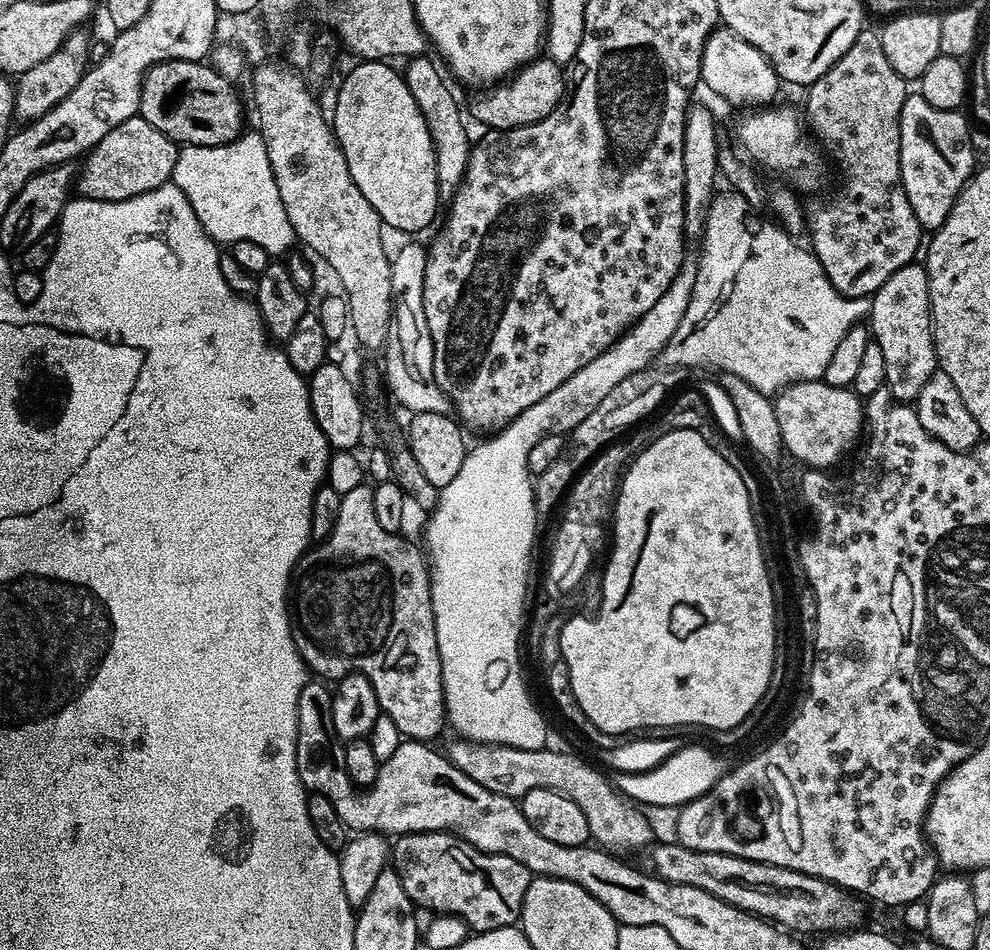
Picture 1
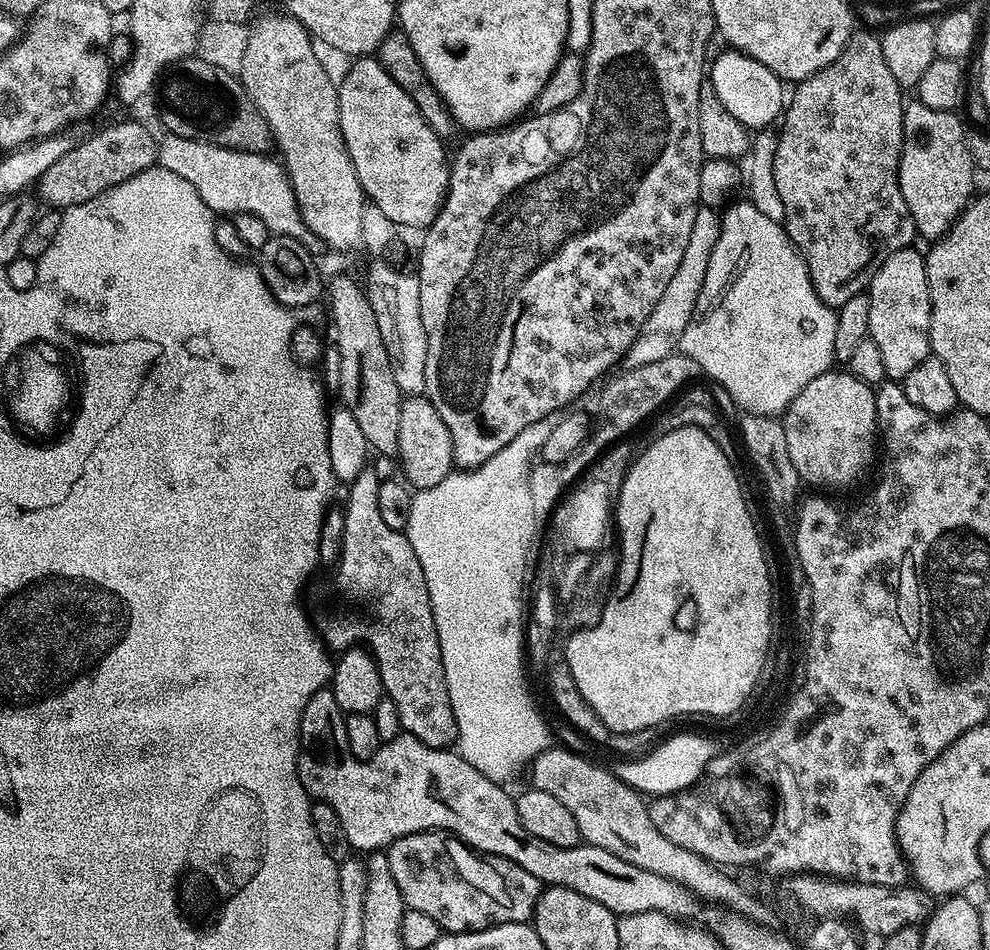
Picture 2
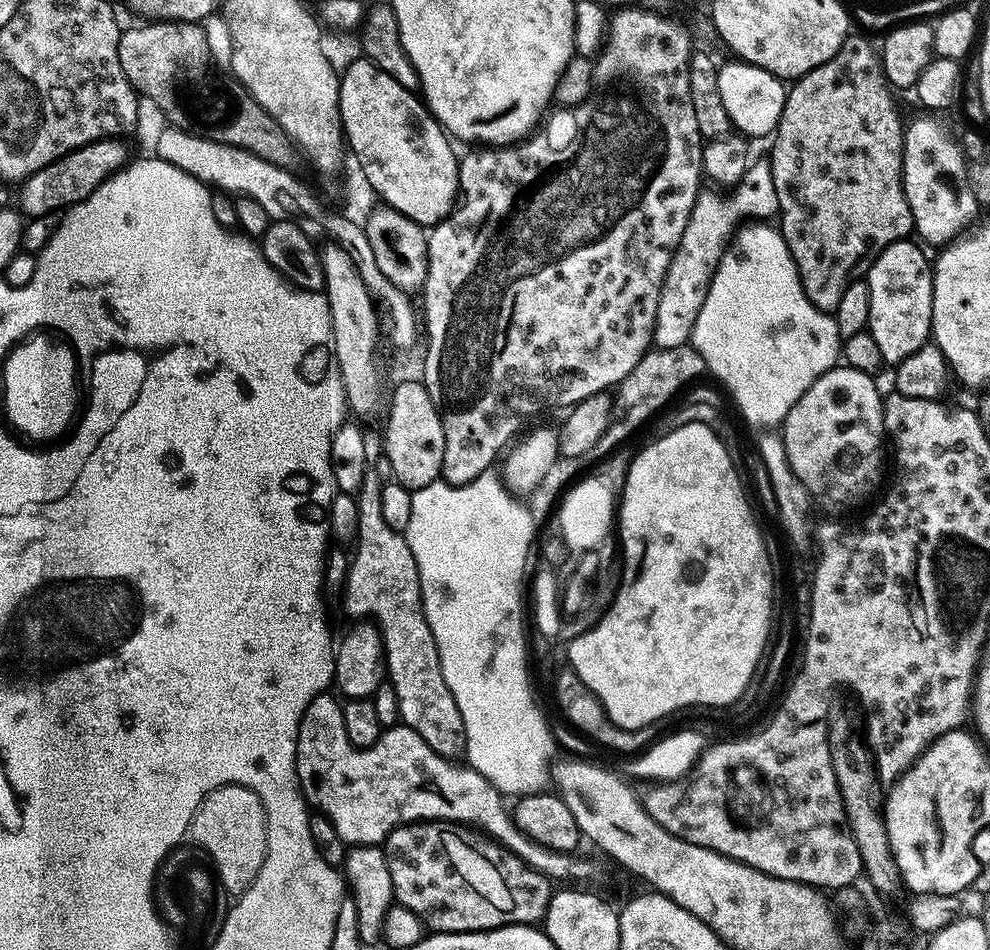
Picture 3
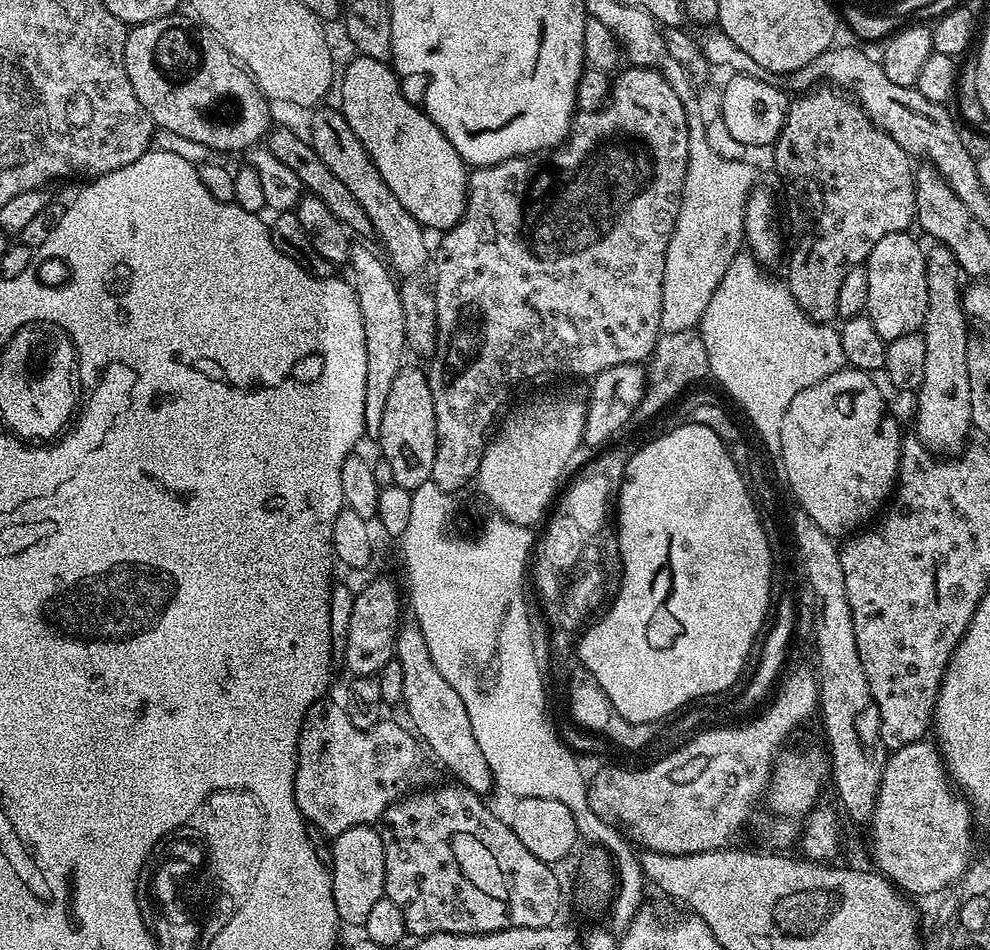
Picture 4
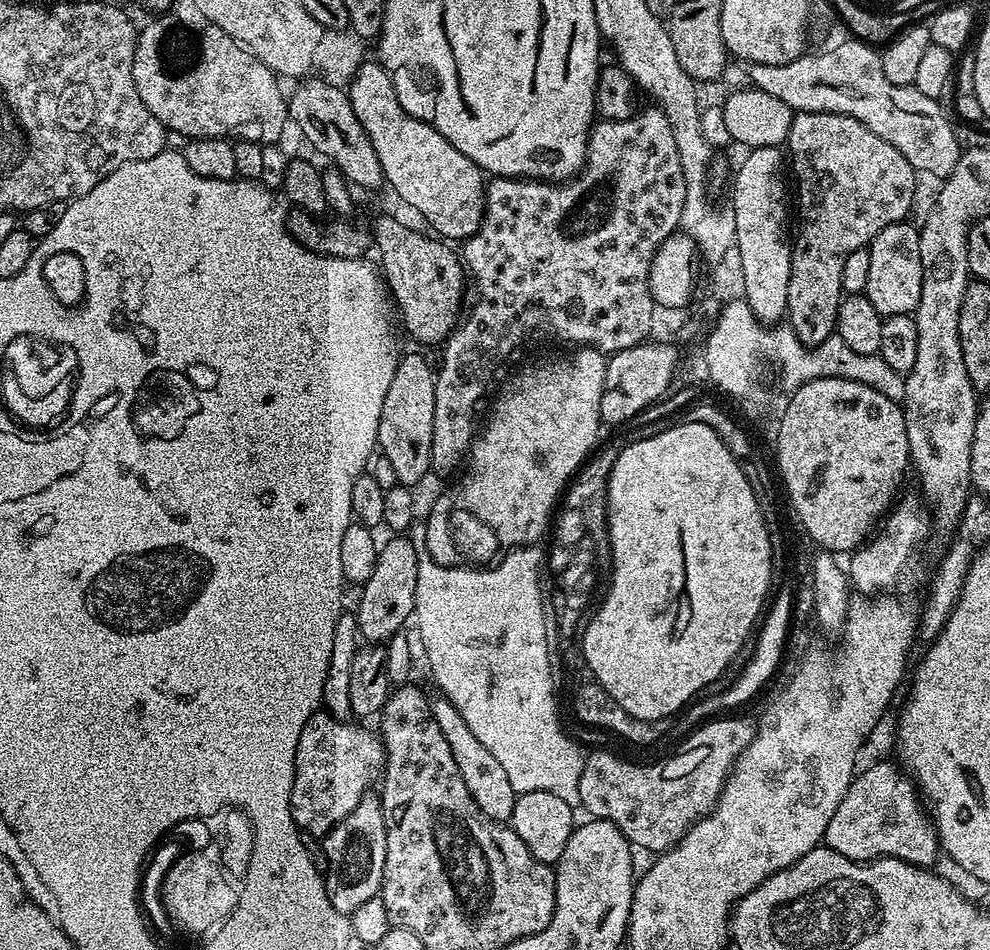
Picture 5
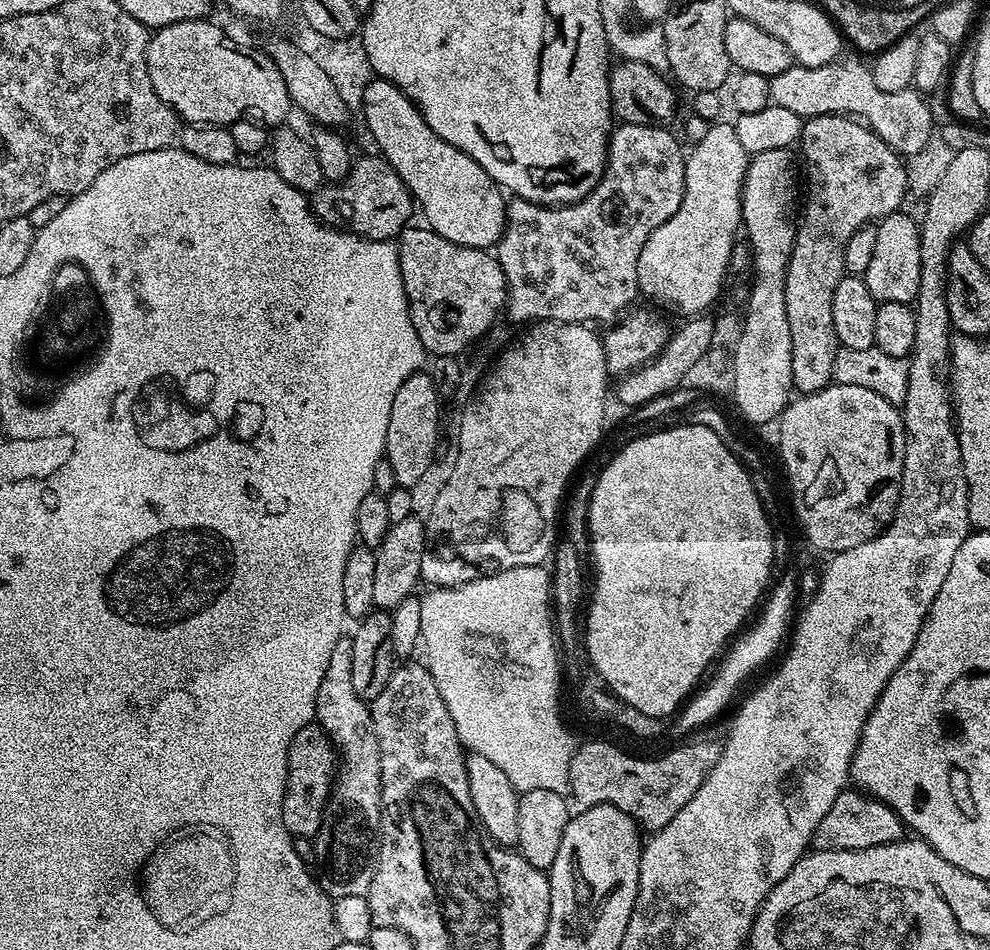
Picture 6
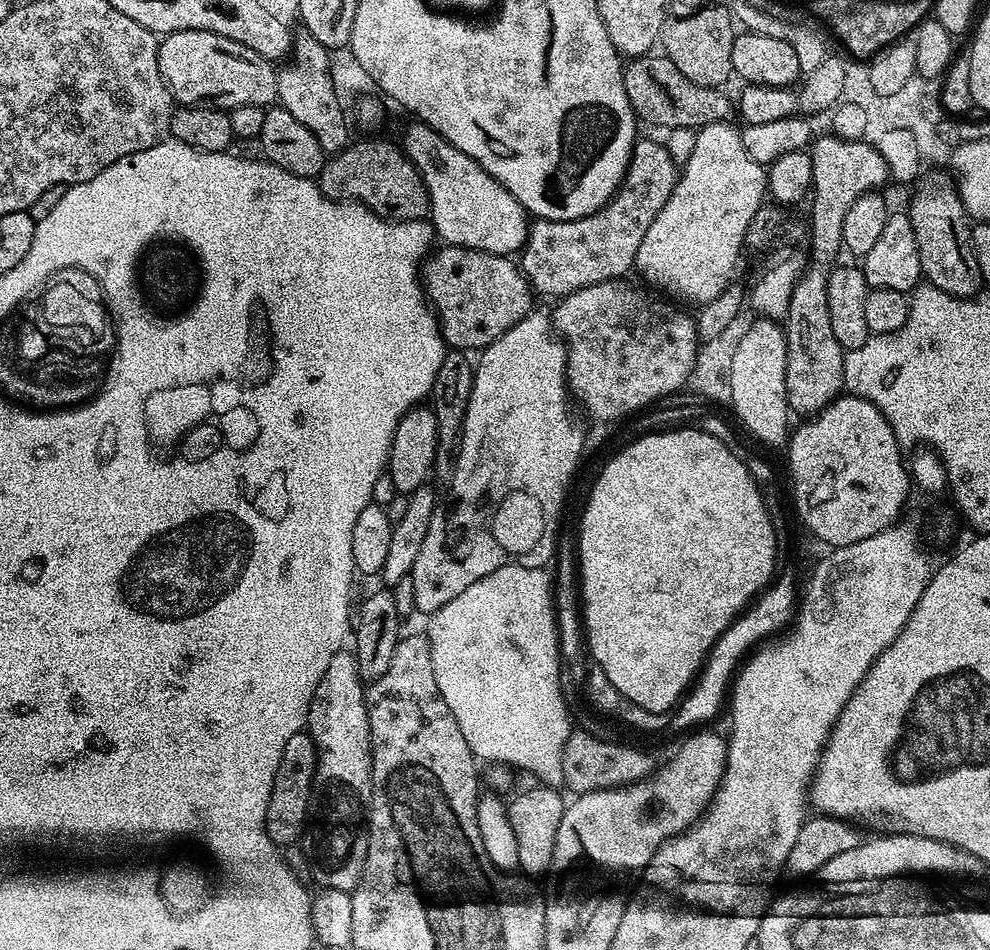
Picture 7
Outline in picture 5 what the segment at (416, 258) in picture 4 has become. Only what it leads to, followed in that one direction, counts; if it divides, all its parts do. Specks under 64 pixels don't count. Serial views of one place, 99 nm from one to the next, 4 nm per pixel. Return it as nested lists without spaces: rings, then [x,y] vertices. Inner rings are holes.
[[[304,78],[299,81],[300,84],[296,88],[296,93],[291,93],[288,100],[288,114],[293,125],[297,124],[300,127],[302,135],[308,139],[308,144],[320,156],[325,156],[326,159],[332,160],[331,167],[336,169],[345,177],[351,184],[374,190],[385,183],[384,171],[378,156],[374,151],[373,143],[370,142],[369,135],[366,130],[363,130],[358,116],[354,113],[354,108],[350,105],[350,98],[345,89],[338,86],[330,86],[330,82],[319,78]]]

